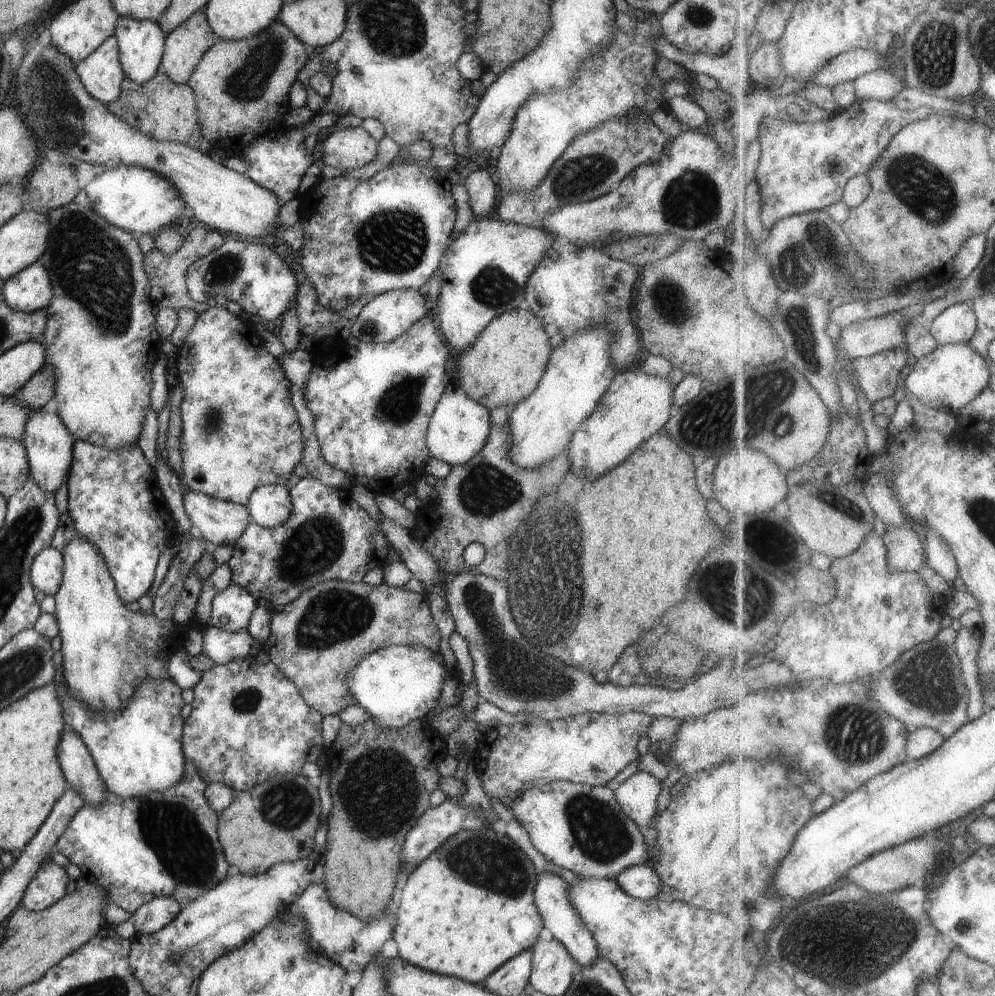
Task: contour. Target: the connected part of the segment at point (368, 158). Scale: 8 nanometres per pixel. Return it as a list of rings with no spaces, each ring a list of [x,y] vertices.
[[[362,127],[334,131],[322,144],[324,165],[348,170],[362,168],[379,156],[378,141]]]

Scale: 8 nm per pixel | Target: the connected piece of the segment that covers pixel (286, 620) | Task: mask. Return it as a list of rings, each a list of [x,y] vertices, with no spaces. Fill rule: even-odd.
[[[326,581],[317,584],[303,591],[296,600],[271,612],[270,626],[271,633],[263,648],[276,668],[299,688],[304,700],[324,717],[341,714],[346,707],[356,704],[349,692],[349,672],[346,670],[352,669],[366,655],[392,645],[424,645],[438,653],[440,643],[440,631],[432,619],[425,594],[406,591],[403,587],[391,587],[384,582],[377,587],[363,581]]]

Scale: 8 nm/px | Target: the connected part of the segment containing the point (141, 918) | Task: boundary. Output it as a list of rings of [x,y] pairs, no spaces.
[[[156,897],[131,913],[129,920],[136,932],[151,935],[170,924],[181,910],[180,903],[172,897]]]

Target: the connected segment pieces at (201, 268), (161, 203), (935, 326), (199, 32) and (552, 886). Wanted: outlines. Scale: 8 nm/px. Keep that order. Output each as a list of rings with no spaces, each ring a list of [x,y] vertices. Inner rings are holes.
[[[226,237],[224,244],[221,244],[220,248],[191,264],[186,273],[186,282],[189,295],[197,303],[211,303],[217,294],[222,294],[226,296],[228,301],[242,305],[243,312],[247,316],[258,314],[263,320],[272,321],[276,320],[278,316],[282,316],[288,308],[296,303],[299,287],[294,274],[273,249],[272,243],[262,245],[258,241],[236,240],[236,237]]]
[[[118,164],[106,166],[85,188],[95,213],[104,217],[112,226],[124,229],[132,234],[156,235],[164,227],[172,227],[183,210],[187,210],[185,202],[181,199],[178,189],[169,178],[165,178],[155,170],[140,166]]]
[[[973,301],[956,303],[937,316],[930,326],[941,345],[948,343],[970,343],[979,331],[979,313]]]
[[[203,11],[195,12],[166,35],[159,72],[176,84],[187,83],[204,53],[217,40]]]
[[[551,871],[541,872],[537,876],[535,884],[534,898],[537,909],[541,914],[545,930],[552,932],[572,955],[577,966],[588,966],[600,957],[597,940],[592,936],[584,921],[576,912],[571,898],[569,897],[569,884]]]

